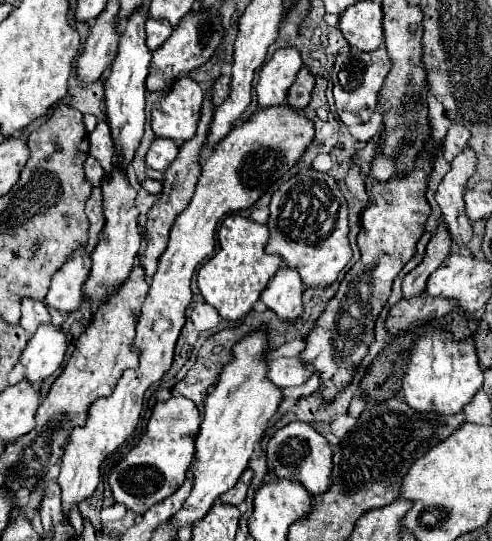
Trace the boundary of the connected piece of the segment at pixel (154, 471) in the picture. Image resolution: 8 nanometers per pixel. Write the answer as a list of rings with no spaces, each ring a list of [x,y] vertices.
[[[171,397],[167,401],[159,401],[153,407],[147,431],[141,441],[125,455],[123,461],[119,461],[111,469],[109,487],[113,491],[115,501],[143,515],[151,505],[173,495],[173,491],[179,489],[179,485],[183,483],[185,471],[193,459],[199,423],[199,411],[195,403],[191,403],[187,397]]]

